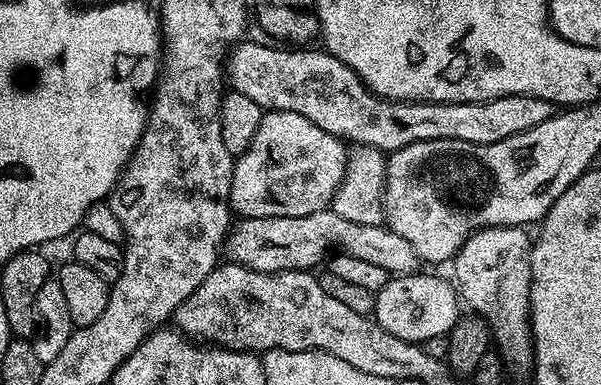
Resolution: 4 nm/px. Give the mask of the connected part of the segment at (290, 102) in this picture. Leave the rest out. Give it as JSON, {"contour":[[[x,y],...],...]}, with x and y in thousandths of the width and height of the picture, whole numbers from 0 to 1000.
{"contour":[[[399,104],[374,158],[374,190],[389,239],[421,257],[421,268],[441,288],[494,288],[494,299],[507,299],[514,319],[534,330],[542,345],[552,345],[577,371],[612,377],[639,403],[682,374],[727,361],[819,377],[907,319],[927,291],[917,265],[880,247],[840,247],[800,268],[647,262],[619,242],[572,158],[536,125],[514,122],[506,132],[486,132],[478,122],[449,127],[431,106],[411,104]]]}

